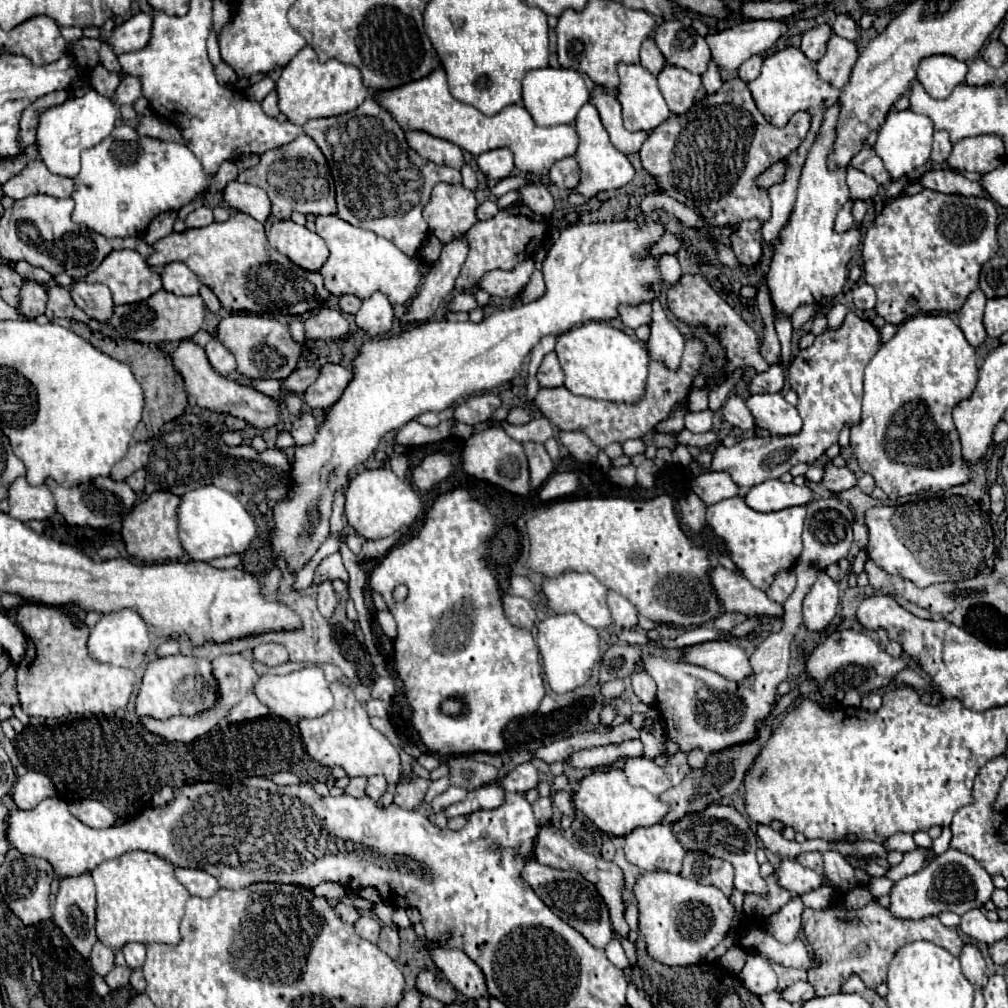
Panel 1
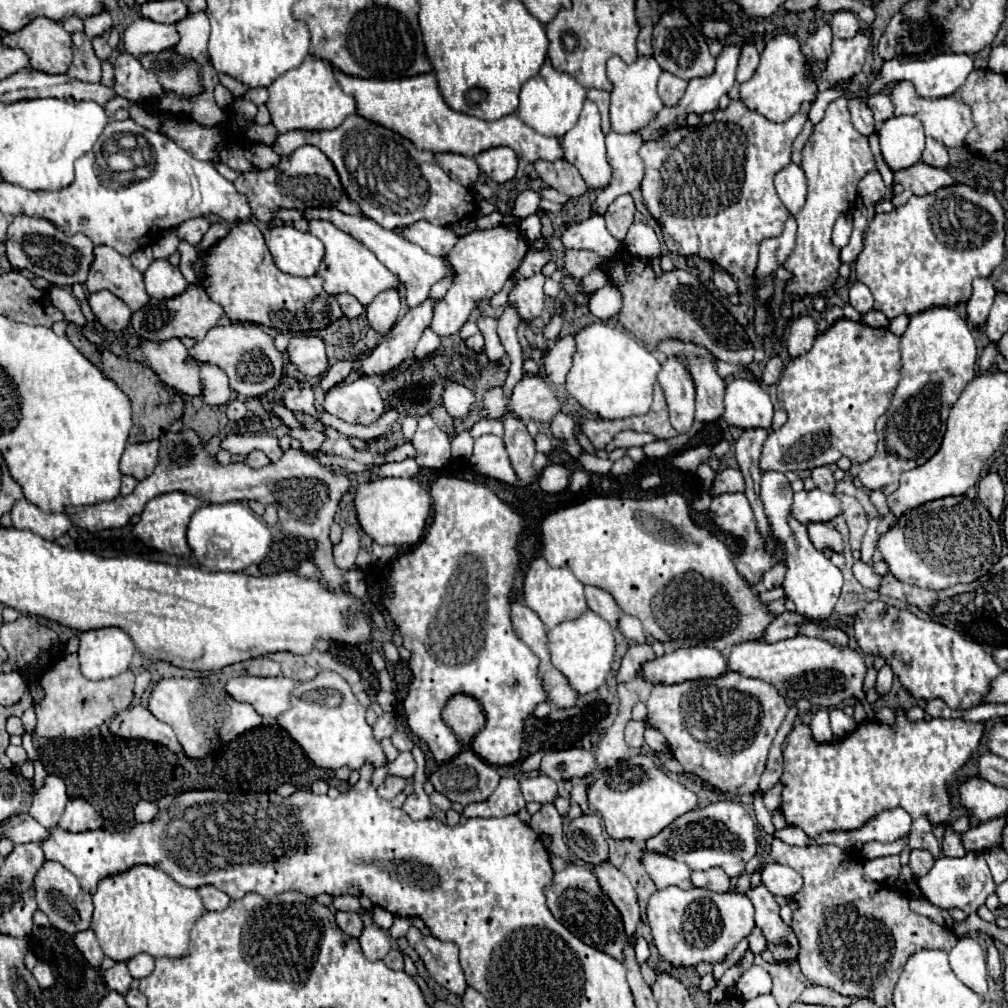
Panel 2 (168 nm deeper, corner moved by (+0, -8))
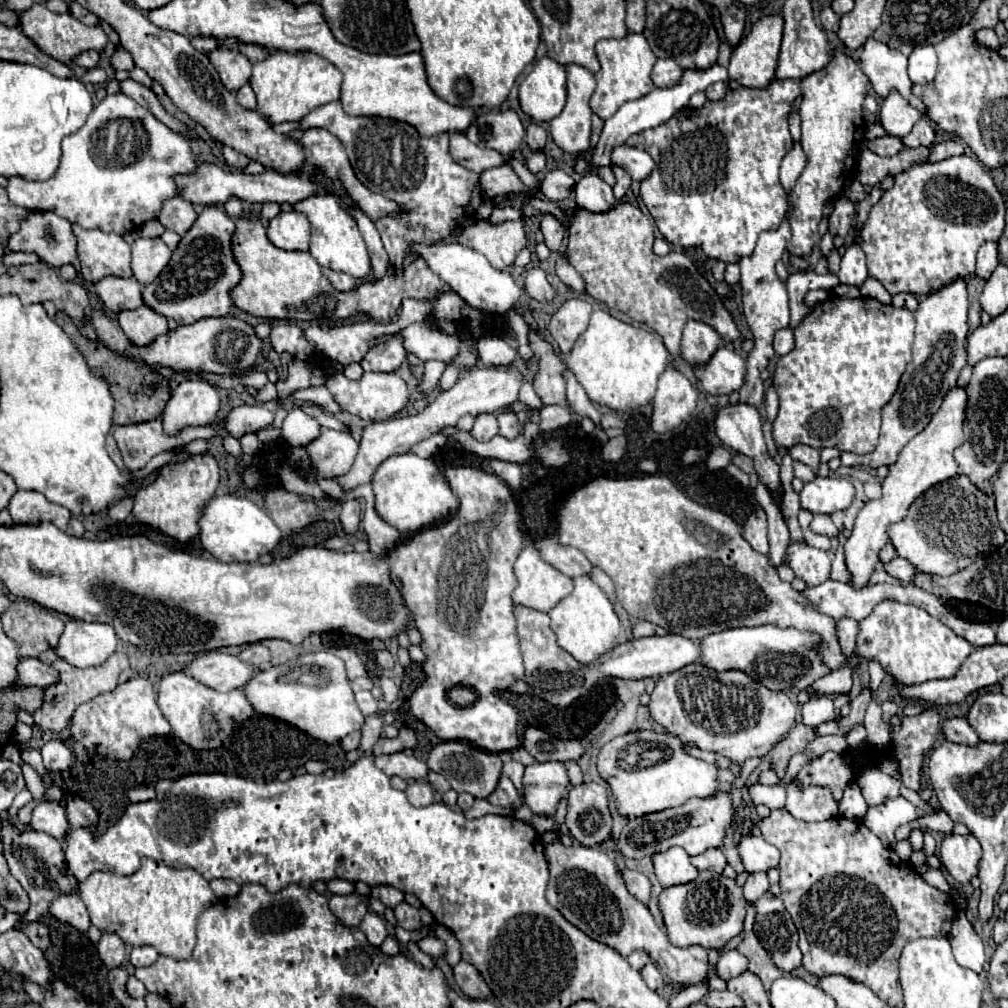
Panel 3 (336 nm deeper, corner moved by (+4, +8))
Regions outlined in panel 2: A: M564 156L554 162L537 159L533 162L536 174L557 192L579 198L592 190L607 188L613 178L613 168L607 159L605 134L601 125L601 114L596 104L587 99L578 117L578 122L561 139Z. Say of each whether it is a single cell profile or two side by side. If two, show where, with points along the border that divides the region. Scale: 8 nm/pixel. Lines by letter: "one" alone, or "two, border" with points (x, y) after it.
A: two, border (563, 156), (577, 169), (587, 191)

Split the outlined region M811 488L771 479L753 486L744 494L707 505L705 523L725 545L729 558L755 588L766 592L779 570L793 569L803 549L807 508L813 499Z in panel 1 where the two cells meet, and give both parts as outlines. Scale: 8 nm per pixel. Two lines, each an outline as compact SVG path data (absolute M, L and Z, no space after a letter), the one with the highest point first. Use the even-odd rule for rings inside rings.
M771 479L744 492L745 502L758 512L777 512L786 508L805 506L813 499L811 488L796 483Z
M744 494L707 505L705 523L725 545L729 558L755 588L766 592L779 570L793 569L803 549L807 508L797 506L777 512L758 512L746 504Z

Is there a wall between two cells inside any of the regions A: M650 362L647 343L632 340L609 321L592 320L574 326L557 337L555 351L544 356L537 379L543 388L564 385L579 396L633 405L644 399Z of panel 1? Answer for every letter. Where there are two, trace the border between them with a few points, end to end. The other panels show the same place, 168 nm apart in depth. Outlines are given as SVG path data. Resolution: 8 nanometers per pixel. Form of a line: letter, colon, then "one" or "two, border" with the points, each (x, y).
A: two, border (555, 350), (564, 375), (563, 384)

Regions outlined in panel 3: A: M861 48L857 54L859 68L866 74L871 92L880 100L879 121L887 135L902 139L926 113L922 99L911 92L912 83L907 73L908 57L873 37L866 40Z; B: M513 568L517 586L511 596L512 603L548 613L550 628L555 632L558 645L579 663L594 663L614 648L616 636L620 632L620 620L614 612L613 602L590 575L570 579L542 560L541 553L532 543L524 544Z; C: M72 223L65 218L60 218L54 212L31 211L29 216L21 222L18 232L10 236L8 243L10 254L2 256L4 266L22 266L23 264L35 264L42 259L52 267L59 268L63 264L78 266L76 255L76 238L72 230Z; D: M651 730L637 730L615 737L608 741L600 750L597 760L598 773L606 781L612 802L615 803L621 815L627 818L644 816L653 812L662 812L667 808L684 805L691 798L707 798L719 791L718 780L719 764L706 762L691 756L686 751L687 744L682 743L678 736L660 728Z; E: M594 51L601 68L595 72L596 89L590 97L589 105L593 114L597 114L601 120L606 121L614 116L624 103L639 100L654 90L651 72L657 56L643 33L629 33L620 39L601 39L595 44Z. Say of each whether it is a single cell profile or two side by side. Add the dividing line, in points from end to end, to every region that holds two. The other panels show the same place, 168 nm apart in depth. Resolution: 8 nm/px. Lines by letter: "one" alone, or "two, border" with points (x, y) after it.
A: two, border (880, 100), (894, 89), (923, 114)
B: two, border (571, 579), (571, 590), (546, 612)
C: two, border (12, 251), (32, 251), (40, 258)
D: one
E: one

